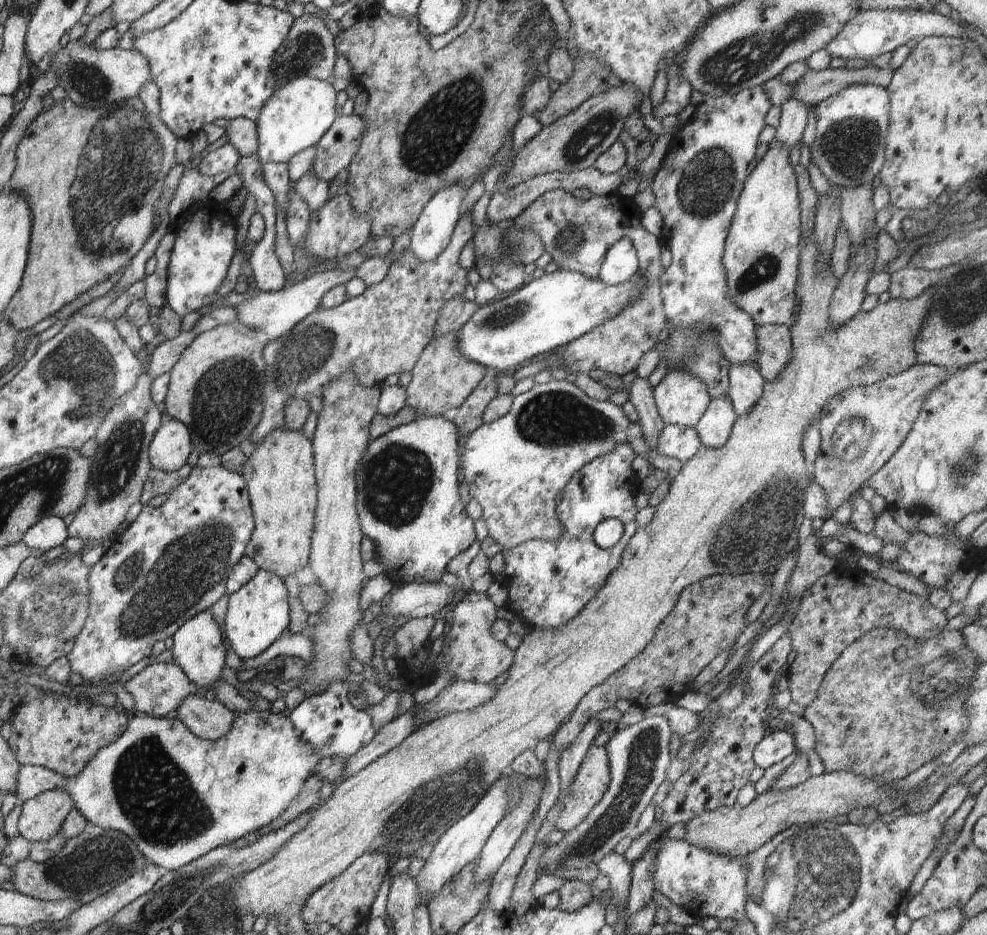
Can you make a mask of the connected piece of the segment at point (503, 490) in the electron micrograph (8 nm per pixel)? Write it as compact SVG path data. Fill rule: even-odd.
M553 378L547 383L535 383L529 391L516 395L508 414L480 425L470 433L461 458L459 456L459 464L462 461L464 470L463 480L469 484L470 496L481 506L489 536L504 551L534 539L556 540L561 537L563 528L555 511L556 496L583 466L611 453L618 445L628 443L631 424L621 406L590 398L566 380Z

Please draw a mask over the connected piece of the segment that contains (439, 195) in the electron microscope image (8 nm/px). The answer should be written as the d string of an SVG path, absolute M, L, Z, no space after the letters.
M450 185L439 190L424 207L412 229L413 253L422 261L433 261L450 242L460 208L466 196L462 185Z

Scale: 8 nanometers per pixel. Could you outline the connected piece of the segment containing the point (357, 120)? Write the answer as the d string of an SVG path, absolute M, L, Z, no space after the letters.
M356 114L340 115L319 140L310 171L330 184L338 173L348 170L366 129L364 117Z

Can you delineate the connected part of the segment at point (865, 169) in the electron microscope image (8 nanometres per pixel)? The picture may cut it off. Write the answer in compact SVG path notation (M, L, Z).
M870 83L850 85L816 105L817 127L814 143L810 147L811 158L829 184L850 188L878 179L885 161L889 108L887 87Z

